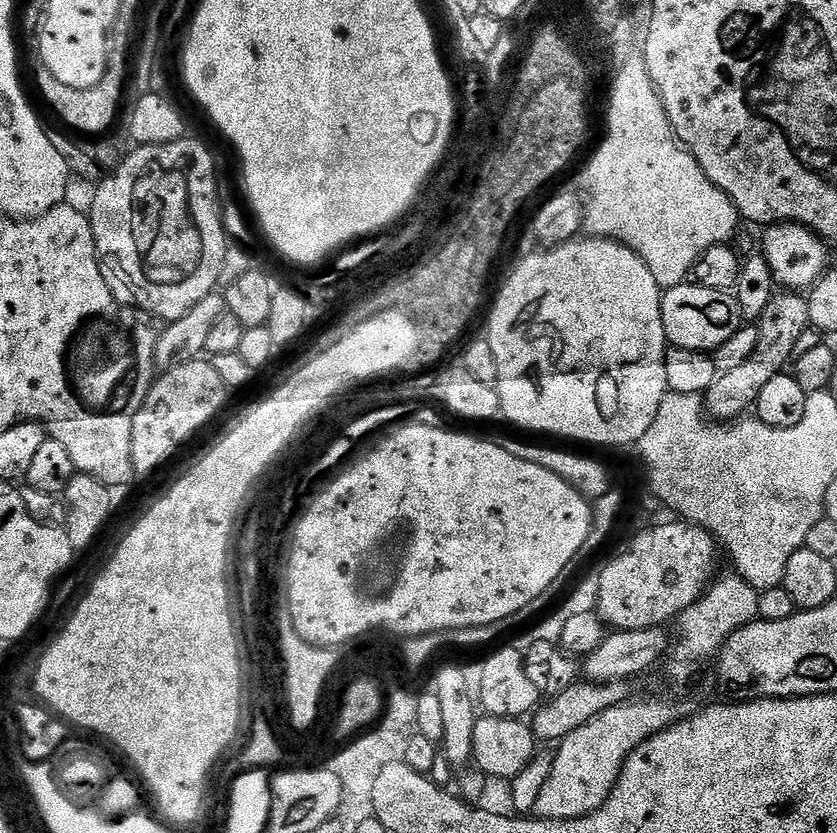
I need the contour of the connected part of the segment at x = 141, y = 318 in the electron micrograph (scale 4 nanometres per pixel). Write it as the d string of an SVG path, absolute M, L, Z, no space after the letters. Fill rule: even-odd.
M111 292L108 295L108 308L100 308L100 312L92 312L92 316L84 316L76 328L72 328L72 336L64 340L64 352L60 352L60 368L64 368L64 384L68 384L68 392L72 392L72 400L84 408L84 412L92 412L92 416L104 416L128 388L128 380L136 380L136 368L140 368L140 344L144 344L144 336L152 336L155 344L162 331L161 321L149 318L135 306L125 306Z

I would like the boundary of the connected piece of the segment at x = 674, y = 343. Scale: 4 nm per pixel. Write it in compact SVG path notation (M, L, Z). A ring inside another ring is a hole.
M685 282L663 293L662 326L671 347L711 354L740 329L742 317L735 295Z

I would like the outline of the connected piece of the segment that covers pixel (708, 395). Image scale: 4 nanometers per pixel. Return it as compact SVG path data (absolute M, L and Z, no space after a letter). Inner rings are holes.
M796 290L777 291L776 297L766 306L762 318L758 321L760 337L758 347L750 358L742 366L735 370L722 372L717 375L716 381L709 386L708 391L703 395L706 411L713 421L731 422L739 420L745 415L744 412L755 405L758 394L766 387L770 378L781 375L784 368L793 363L792 355L798 338L810 327L810 306L807 295Z

